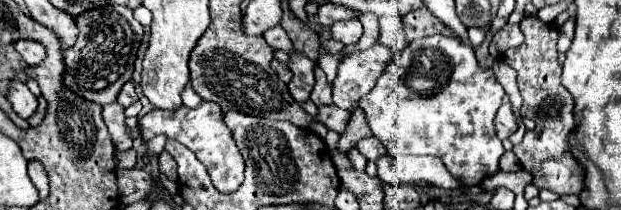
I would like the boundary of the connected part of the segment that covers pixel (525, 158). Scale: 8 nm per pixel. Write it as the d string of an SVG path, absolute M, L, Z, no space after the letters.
M526 16L520 22L524 42L516 48L508 48L502 60L516 70L518 88L522 92L522 116L536 122L536 128L526 132L522 142L514 146L514 154L522 168L534 176L536 188L548 188L556 194L580 194L584 188L584 166L572 154L568 138L574 132L574 98L560 84L562 66L558 64L558 28L542 22L538 16Z

